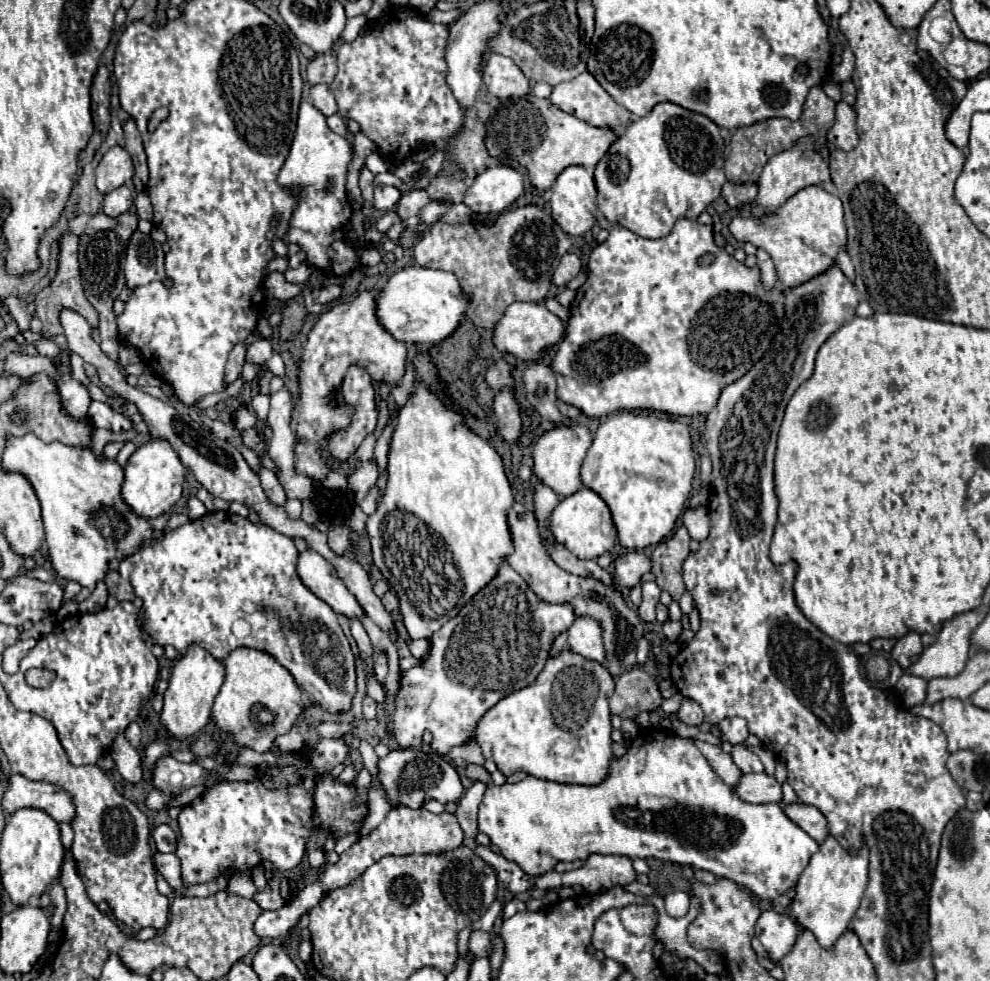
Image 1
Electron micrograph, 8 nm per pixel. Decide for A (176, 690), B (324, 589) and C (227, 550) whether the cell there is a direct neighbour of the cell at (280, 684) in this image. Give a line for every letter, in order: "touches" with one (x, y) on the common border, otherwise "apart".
A: touches (219, 690)
B: apart
C: touches (274, 658)

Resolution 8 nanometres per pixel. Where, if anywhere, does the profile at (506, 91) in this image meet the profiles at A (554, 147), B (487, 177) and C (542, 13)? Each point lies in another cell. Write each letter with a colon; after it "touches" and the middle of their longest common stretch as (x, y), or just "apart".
A: touches (515, 97)
B: apart
C: touches (514, 62)

